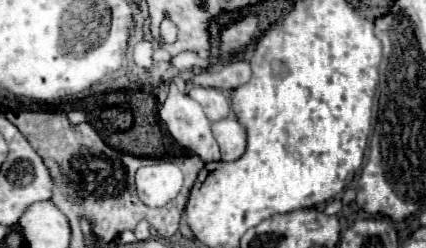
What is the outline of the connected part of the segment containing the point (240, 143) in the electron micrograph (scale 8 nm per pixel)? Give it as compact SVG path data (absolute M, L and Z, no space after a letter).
M233 115L215 121L211 125L211 131L219 143L223 161L235 161L243 155L243 151L247 147L247 135Z

